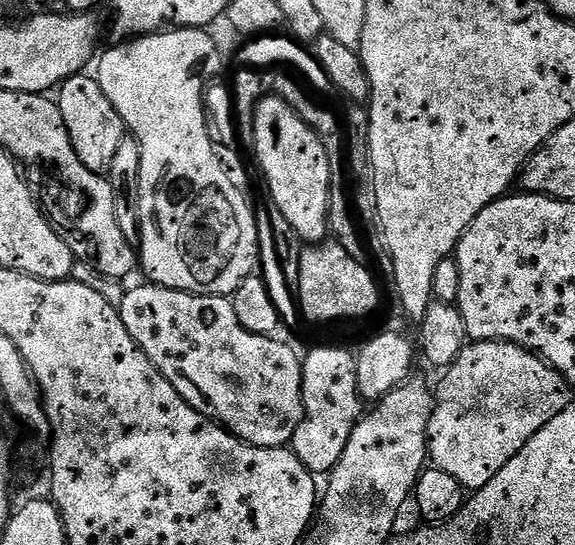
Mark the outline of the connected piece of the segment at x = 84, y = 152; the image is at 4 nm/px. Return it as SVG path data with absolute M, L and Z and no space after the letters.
M81 72L61 82L58 87L58 103L74 150L82 164L90 168L92 173L107 175L110 164L114 164L114 155L118 153L118 148L122 148L126 127L114 104L110 104L110 96L102 92L99 81L95 77L87 78L88 76Z

